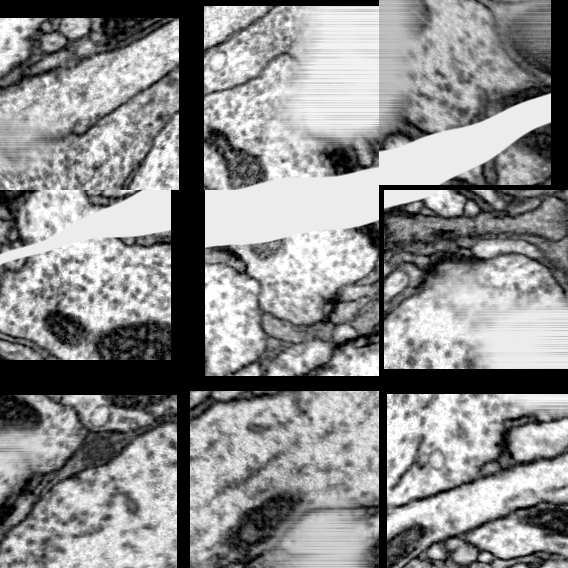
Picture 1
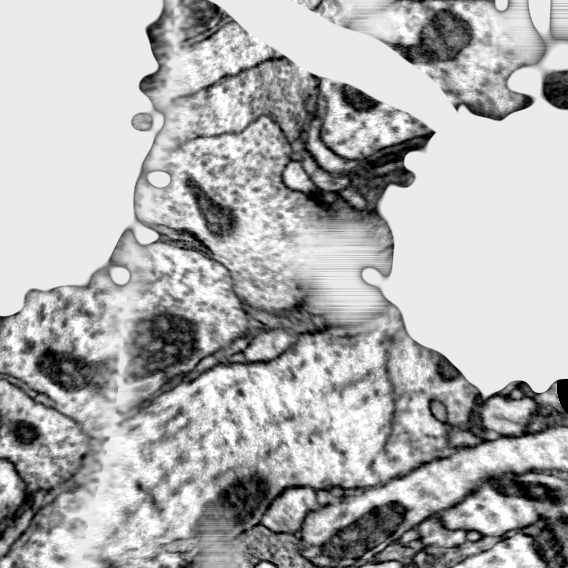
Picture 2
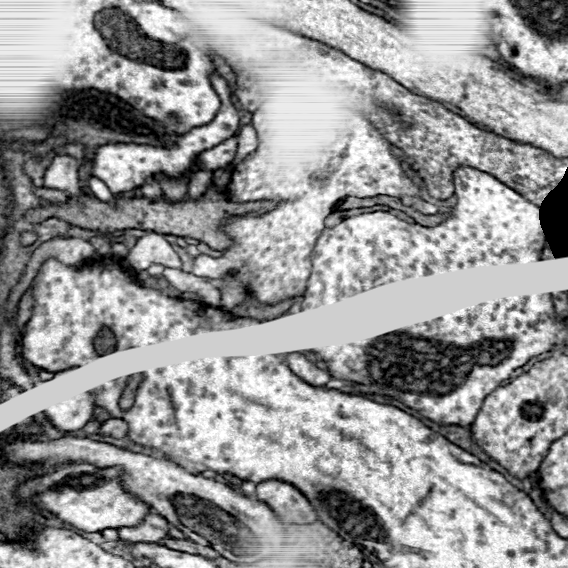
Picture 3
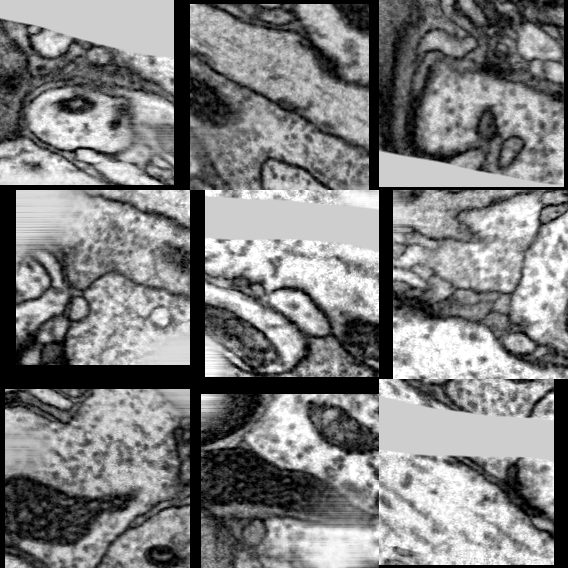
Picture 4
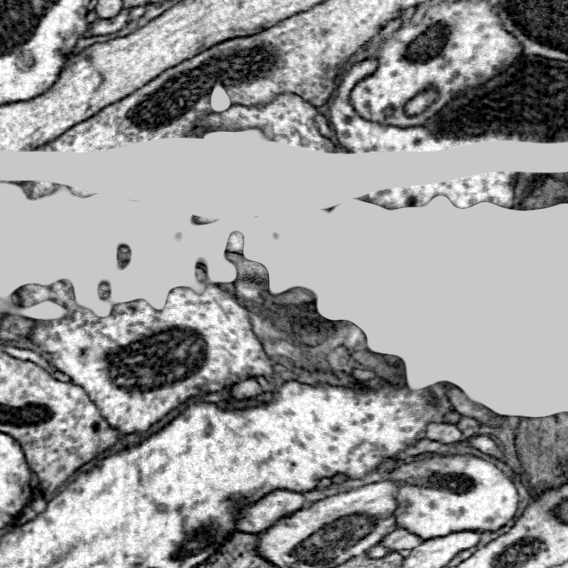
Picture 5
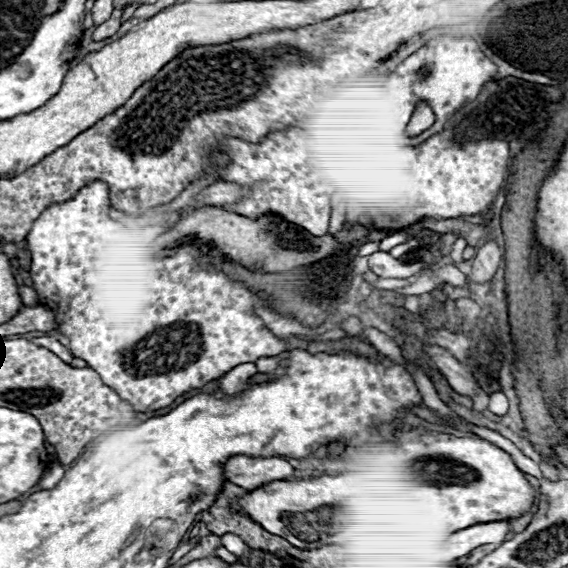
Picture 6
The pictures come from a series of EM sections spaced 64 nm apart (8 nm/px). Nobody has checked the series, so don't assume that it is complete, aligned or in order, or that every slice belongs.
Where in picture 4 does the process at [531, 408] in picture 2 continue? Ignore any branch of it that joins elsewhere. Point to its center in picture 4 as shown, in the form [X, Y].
[53, 41]

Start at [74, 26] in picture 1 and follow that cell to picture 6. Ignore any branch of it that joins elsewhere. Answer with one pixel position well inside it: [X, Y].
[102, 10]

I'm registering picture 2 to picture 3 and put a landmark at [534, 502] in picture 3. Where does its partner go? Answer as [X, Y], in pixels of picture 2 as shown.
[27, 524]

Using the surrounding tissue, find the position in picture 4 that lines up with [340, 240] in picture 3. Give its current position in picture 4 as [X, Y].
[556, 235]

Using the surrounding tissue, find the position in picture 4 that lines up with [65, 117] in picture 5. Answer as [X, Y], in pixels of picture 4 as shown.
[309, 105]

